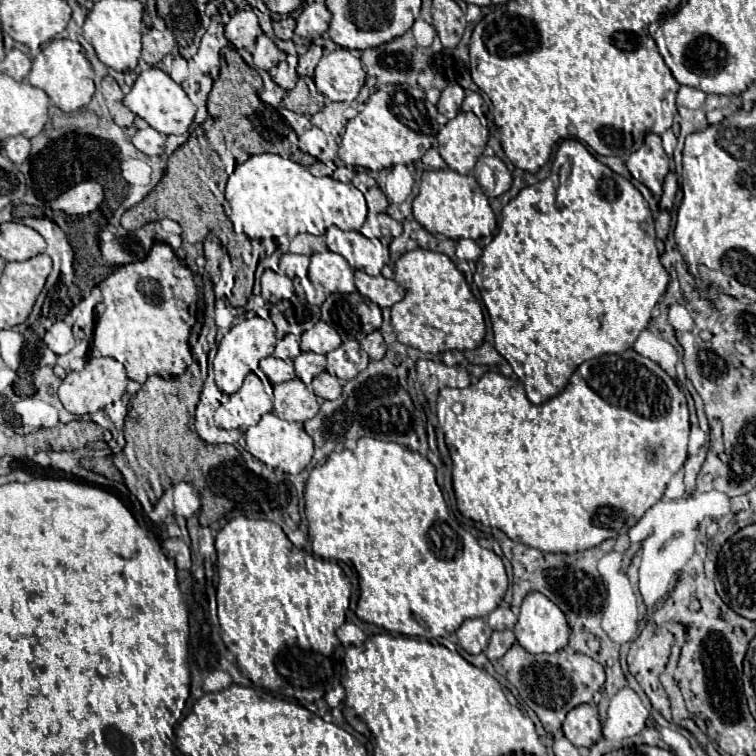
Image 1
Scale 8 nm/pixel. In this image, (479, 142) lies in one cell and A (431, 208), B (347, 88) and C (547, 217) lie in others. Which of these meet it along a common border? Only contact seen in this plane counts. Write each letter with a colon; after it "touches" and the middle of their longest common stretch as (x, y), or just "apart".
A: touches (457, 171)
B: apart
C: apart

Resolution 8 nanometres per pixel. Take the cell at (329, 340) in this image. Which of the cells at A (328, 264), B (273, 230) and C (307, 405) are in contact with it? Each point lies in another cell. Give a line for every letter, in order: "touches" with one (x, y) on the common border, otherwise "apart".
A: apart
B: apart
C: apart

